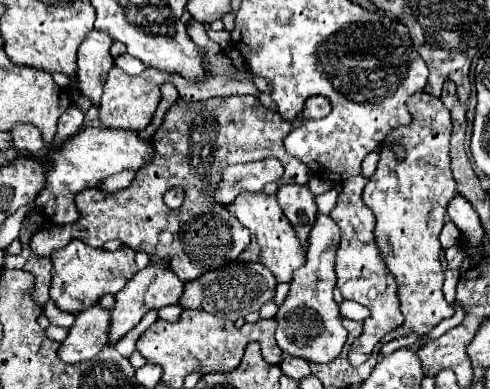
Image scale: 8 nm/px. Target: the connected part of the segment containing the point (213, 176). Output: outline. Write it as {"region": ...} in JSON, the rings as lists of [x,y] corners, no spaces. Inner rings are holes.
{"region":[[[230,96],[228,100],[226,98],[210,98],[204,102],[178,100],[166,112],[160,130],[152,136],[152,144],[156,150],[156,158],[152,160],[152,164],[146,166],[144,170],[138,170],[132,184],[116,194],[108,196],[108,194],[100,192],[98,188],[88,188],[88,190],[80,192],[76,196],[80,220],[74,222],[72,226],[68,224],[68,226],[52,226],[50,230],[36,230],[36,234],[30,236],[30,244],[32,244],[30,248],[36,256],[50,256],[54,250],[64,248],[74,238],[84,240],[84,242],[88,242],[88,246],[96,246],[96,248],[100,248],[108,240],[120,240],[122,246],[128,246],[132,250],[142,250],[150,256],[160,258],[162,262],[166,262],[174,273],[178,274],[178,278],[182,282],[188,282],[208,270],[216,270],[216,266],[224,266],[224,264],[236,260],[240,256],[240,252],[250,244],[250,232],[234,216],[230,220],[228,210],[224,210],[224,206],[218,204],[210,196],[212,190],[222,180],[224,166],[262,160],[262,158],[268,158],[268,154],[270,154],[270,156],[278,158],[282,162],[282,166],[286,168],[286,175],[283,175],[281,179],[282,183],[308,184],[312,170],[308,170],[308,166],[304,166],[300,160],[288,156],[282,140],[304,118],[318,120],[318,118],[324,118],[328,112],[330,112],[330,102],[324,96],[312,96],[306,102],[304,112],[300,114],[300,118],[294,124],[288,124],[284,118],[280,118],[278,112],[272,112],[272,110],[264,108],[262,104],[258,104],[258,100],[254,96]],[[174,186],[182,186],[186,190],[184,204],[178,210],[170,210],[166,204],[162,204],[162,194]]]}

